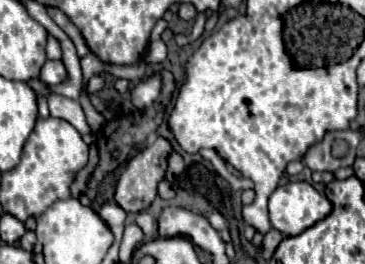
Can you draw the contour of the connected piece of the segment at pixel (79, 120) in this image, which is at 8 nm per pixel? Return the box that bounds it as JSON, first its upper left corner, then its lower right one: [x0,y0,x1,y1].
[49,94,89,136]

